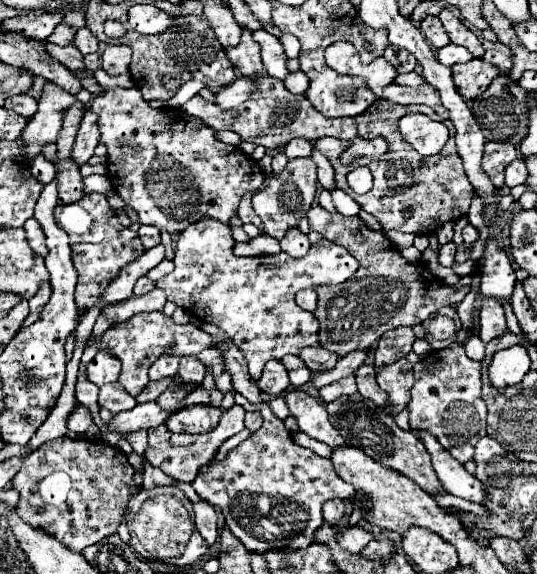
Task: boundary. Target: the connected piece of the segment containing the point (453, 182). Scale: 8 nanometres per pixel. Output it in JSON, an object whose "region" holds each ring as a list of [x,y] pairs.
{"region":[[[376,100],[364,114],[356,116],[358,120],[358,134],[382,134],[382,138],[386,138],[388,142],[388,152],[384,154],[384,158],[380,160],[368,160],[368,158],[360,158],[356,160],[352,166],[372,166],[374,164],[374,190],[370,190],[364,196],[356,196],[356,202],[360,204],[362,210],[370,212],[372,216],[378,218],[378,222],[384,226],[384,230],[398,230],[398,232],[414,232],[414,234],[434,234],[442,224],[446,222],[454,222],[460,216],[468,214],[470,208],[470,200],[474,196],[474,188],[470,186],[464,170],[462,170],[462,160],[458,158],[456,150],[448,150],[444,148],[440,154],[436,156],[420,156],[398,132],[398,120],[408,114],[408,112],[420,112],[426,116],[434,116],[436,112],[428,106],[398,106],[392,104],[388,100]]]}

